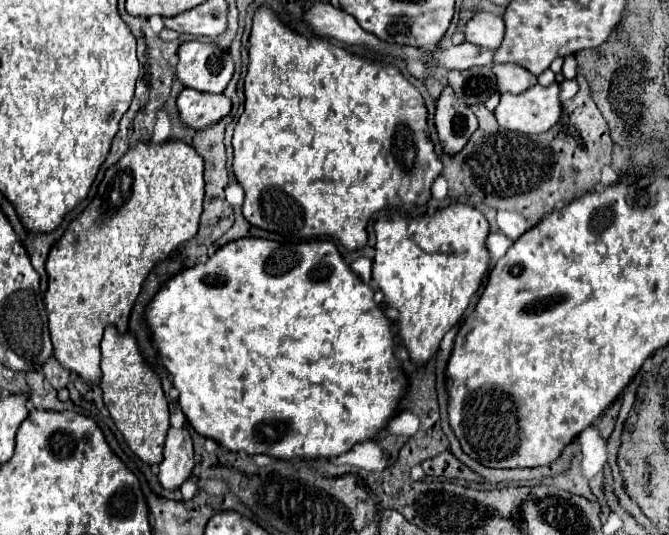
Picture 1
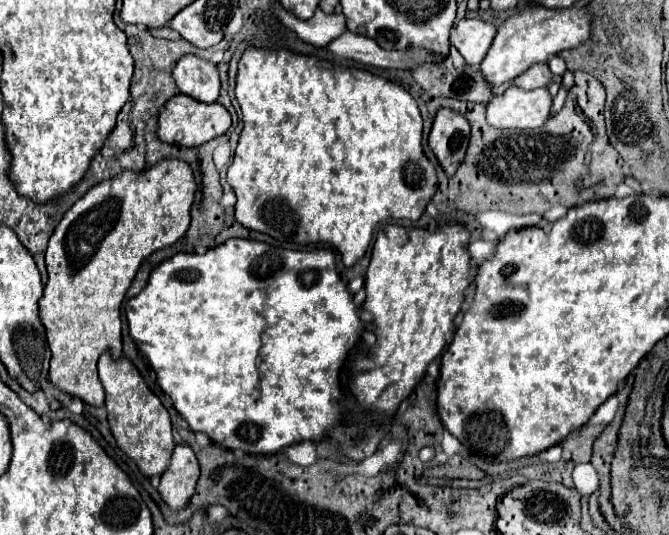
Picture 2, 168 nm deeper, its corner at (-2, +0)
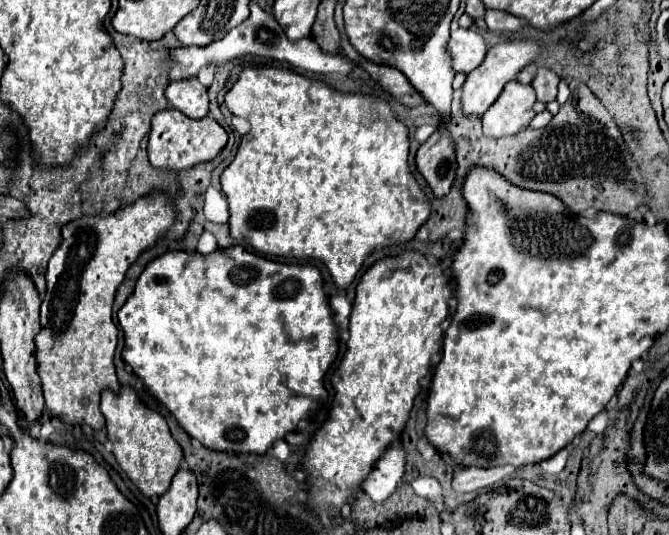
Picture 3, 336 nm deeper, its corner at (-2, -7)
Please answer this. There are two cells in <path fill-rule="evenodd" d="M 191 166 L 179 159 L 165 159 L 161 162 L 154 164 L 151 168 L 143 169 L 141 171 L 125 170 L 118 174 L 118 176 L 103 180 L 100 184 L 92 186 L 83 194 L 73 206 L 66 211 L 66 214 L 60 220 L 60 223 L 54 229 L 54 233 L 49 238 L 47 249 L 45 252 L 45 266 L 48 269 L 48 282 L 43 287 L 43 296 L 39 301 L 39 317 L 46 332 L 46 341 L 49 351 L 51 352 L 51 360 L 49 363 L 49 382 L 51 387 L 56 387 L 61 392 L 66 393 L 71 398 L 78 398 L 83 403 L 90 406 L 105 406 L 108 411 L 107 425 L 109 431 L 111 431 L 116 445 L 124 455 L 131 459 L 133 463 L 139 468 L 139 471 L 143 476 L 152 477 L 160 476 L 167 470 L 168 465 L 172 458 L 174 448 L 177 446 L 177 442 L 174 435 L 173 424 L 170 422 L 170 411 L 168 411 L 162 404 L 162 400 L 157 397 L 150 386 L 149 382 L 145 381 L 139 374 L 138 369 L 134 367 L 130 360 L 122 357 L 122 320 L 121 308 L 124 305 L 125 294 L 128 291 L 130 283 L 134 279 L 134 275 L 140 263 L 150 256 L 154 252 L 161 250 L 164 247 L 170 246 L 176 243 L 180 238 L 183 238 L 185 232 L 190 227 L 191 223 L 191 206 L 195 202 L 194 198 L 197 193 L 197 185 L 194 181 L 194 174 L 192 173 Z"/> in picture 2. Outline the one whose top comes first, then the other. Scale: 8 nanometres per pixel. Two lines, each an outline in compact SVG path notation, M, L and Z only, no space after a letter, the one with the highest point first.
M165 159L154 164L151 168L143 169L141 171L125 170L118 174L118 176L103 180L100 184L92 186L83 194L73 206L66 211L66 214L60 220L60 223L54 229L54 233L49 238L47 249L45 252L45 266L48 269L48 282L43 287L43 296L39 301L39 317L46 332L46 341L49 351L51 352L51 360L49 363L49 382L51 387L56 387L61 392L66 393L71 398L78 398L83 403L90 406L105 406L105 393L97 372L97 363L100 356L104 353L110 353L112 359L122 357L122 320L121 308L124 305L125 294L128 291L130 283L134 279L134 275L140 263L154 252L161 250L164 247L176 243L180 238L183 238L185 232L190 227L191 223L191 206L195 202L194 198L197 193L197 185L194 181L194 174L191 166L179 159Z
M104 353L98 359L97 372L105 393L105 409L108 411L106 423L119 450L135 463L143 476L162 477L170 465L172 453L177 446L175 428L173 428L170 414L168 414L170 411L163 406L162 400L154 394L152 386L142 378L138 369L127 358L112 359L110 353Z

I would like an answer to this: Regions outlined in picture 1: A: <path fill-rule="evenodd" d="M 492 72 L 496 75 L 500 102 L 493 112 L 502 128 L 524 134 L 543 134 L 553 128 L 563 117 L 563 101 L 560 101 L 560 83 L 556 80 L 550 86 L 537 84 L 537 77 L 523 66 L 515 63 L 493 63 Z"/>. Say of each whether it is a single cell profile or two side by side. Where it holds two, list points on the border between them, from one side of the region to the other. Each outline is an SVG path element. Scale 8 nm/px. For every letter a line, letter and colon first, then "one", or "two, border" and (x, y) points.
A: two, border (536, 82), (519, 93), (509, 91), (501, 93)

